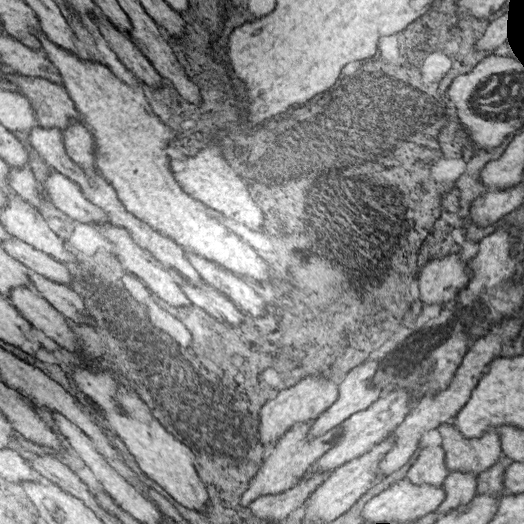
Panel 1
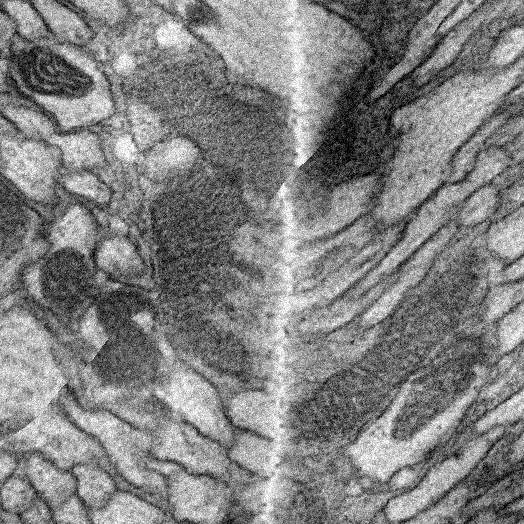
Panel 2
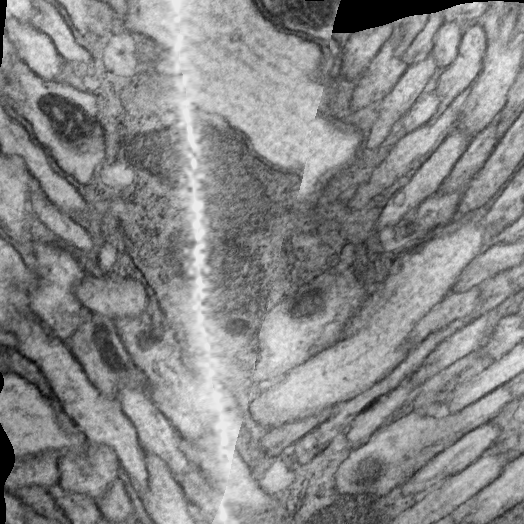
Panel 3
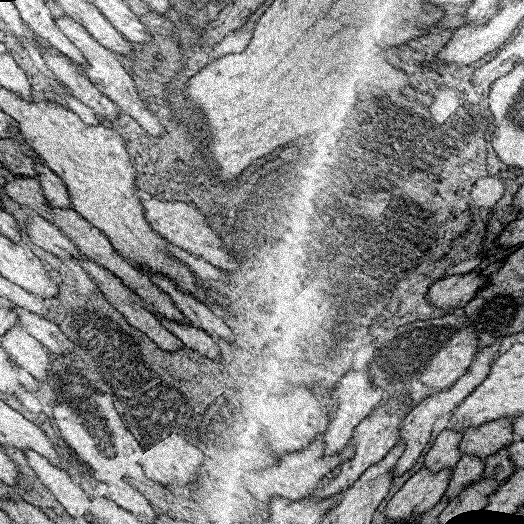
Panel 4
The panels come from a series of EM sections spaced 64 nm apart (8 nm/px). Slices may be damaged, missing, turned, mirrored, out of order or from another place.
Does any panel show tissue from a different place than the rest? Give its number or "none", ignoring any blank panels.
none

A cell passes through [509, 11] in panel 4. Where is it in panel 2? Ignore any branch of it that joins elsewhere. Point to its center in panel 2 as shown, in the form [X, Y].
[106, 7]

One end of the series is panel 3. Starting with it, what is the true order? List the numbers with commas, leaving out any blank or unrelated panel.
3, 1, 4, 2

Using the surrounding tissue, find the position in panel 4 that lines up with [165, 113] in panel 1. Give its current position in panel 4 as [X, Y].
[137, 158]

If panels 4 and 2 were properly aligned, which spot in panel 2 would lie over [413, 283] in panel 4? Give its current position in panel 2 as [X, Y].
[149, 243]

